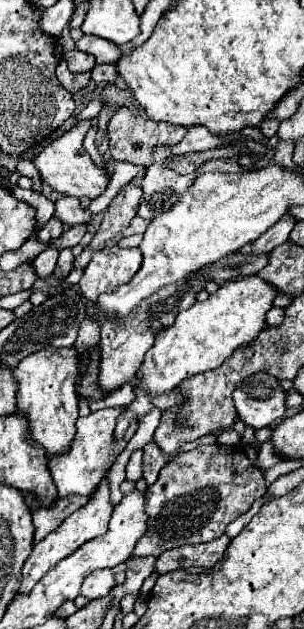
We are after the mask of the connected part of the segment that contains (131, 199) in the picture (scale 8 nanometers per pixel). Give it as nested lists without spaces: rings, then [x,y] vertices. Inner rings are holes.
[[[131,181],[119,189],[119,193],[115,195],[115,199],[111,201],[111,205],[105,211],[103,223],[101,223],[99,231],[95,233],[91,245],[81,253],[81,257],[75,259],[73,269],[83,269],[95,251],[99,251],[111,237],[123,233],[123,229],[129,225],[129,221],[137,215],[139,199],[141,199],[141,187],[135,185],[135,181]]]

